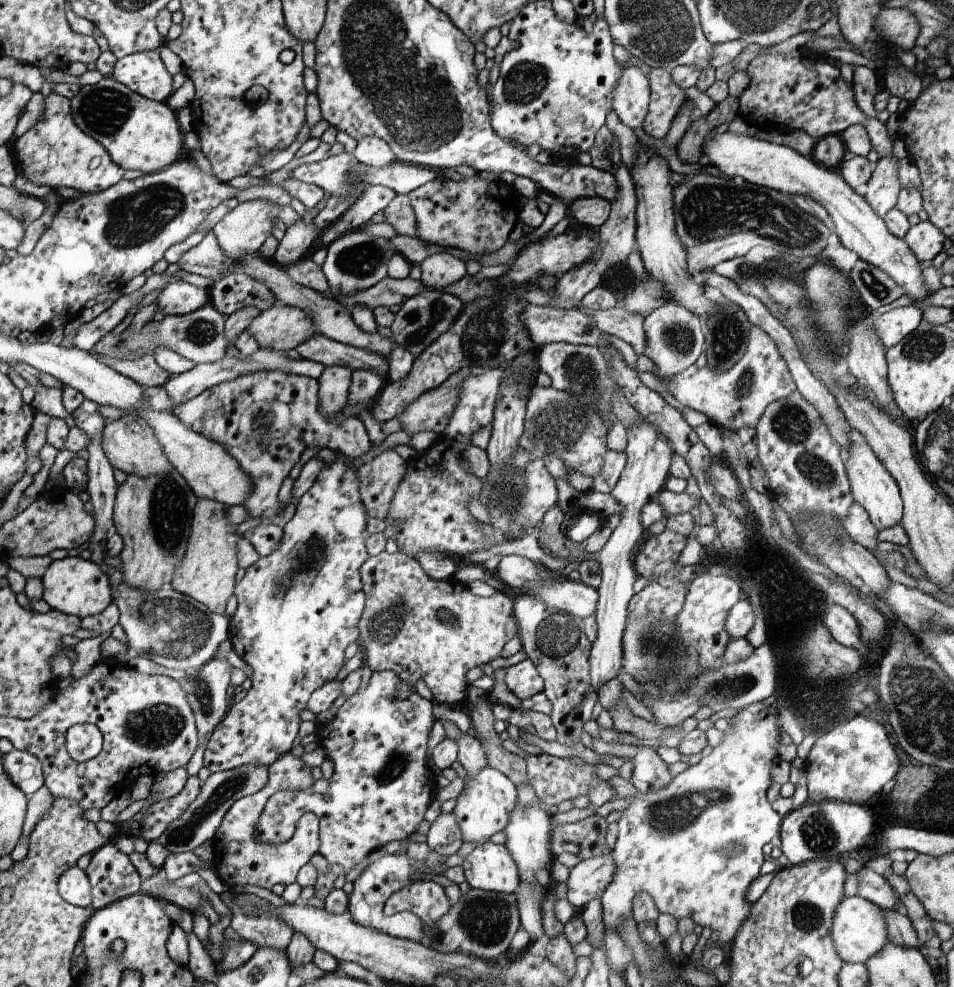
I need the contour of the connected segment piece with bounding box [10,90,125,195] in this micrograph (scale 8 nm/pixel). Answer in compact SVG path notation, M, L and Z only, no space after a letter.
M53 90L48 96L44 96L44 112L42 118L38 120L38 122L24 135L16 138L16 140L13 141L12 150L10 150L10 152L13 155L13 160L18 168L18 173L21 173L22 176L26 178L26 180L30 180L32 184L36 184L36 186L44 186L48 189L57 190L59 188L69 188L75 189L76 191L80 191L82 194L87 195L100 191L106 191L111 186L114 186L114 184L118 184L125 174L124 168L120 168L120 165L116 164L115 161L111 159L111 155L107 149L105 149L103 145L101 145L99 141L95 139L95 137L92 137L89 133L85 133L83 129L81 129L79 125L76 124L74 114L71 110L71 100L65 96L60 95L59 93L56 93Z

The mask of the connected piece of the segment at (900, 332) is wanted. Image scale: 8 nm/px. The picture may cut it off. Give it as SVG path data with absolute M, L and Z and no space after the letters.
M908 304L888 310L878 318L874 318L873 328L878 340L886 348L890 348L910 334L922 322L922 319L920 308Z

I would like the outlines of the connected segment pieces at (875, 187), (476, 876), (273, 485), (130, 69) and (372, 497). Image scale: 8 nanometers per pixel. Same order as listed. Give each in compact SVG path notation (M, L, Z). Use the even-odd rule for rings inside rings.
M893 154L882 156L866 183L866 193L863 196L870 208L884 219L884 216L897 206L898 196L903 189L900 186L898 160Z
M490 839L470 852L462 866L464 868L464 878L472 889L510 894L520 884L516 862L512 860L506 846L504 844L494 844L494 842L490 842Z
M262 370L262 372L240 376L236 380L222 384L201 392L196 398L173 408L172 413L176 418L193 429L198 434L219 443L234 460L240 462L242 470L252 480L252 494L246 498L244 508L249 518L263 518L264 522L272 522L283 527L284 517L280 516L280 502L278 492L282 482L288 478L290 470L298 464L302 452L310 448L330 448L336 453L344 454L348 459L356 459L366 454L372 443L368 437L367 426L358 416L344 416L338 413L336 416L326 416L320 410L319 380L296 376L280 370Z
M148 50L125 56L117 60L113 70L112 76L117 81L127 85L134 92L140 93L140 96L166 102L166 98L172 94L172 76L166 70L166 66L162 64L158 50Z
M388 448L356 468L356 476L360 480L360 500L367 508L368 518L385 520L406 465L396 448Z

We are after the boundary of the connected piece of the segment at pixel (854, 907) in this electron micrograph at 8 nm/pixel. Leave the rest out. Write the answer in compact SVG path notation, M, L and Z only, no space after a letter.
M855 895L846 897L840 902L840 906L834 912L834 924L832 924L832 940L840 954L840 958L846 963L865 963L876 956L886 944L890 944L888 936L888 924L886 924L885 910L870 902L864 896Z

